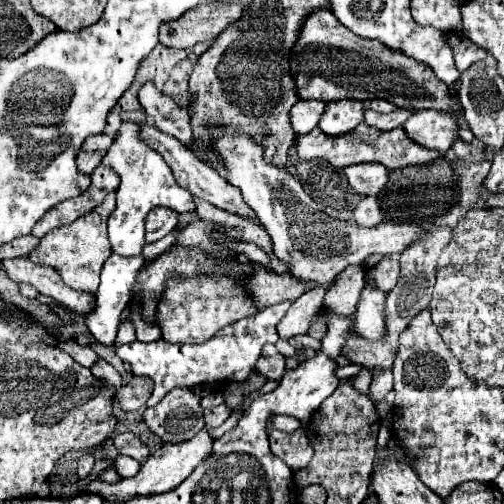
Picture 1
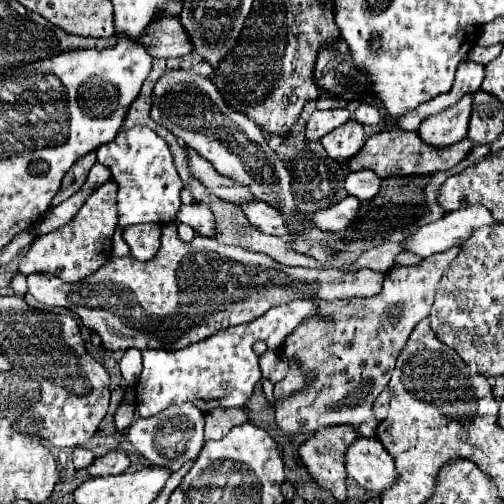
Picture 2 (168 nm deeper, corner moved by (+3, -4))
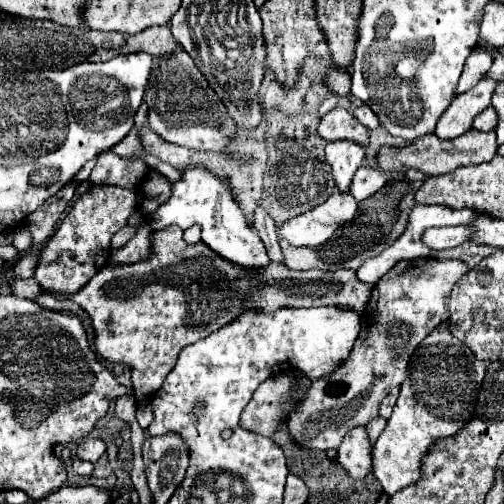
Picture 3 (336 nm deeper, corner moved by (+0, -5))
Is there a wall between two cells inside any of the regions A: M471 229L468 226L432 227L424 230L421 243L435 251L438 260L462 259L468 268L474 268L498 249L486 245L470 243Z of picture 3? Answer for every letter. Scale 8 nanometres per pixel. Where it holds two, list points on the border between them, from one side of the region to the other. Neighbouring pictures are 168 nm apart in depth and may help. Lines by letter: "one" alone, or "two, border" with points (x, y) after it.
A: two, border (467, 240), (453, 247), (440, 249), (435, 252)

